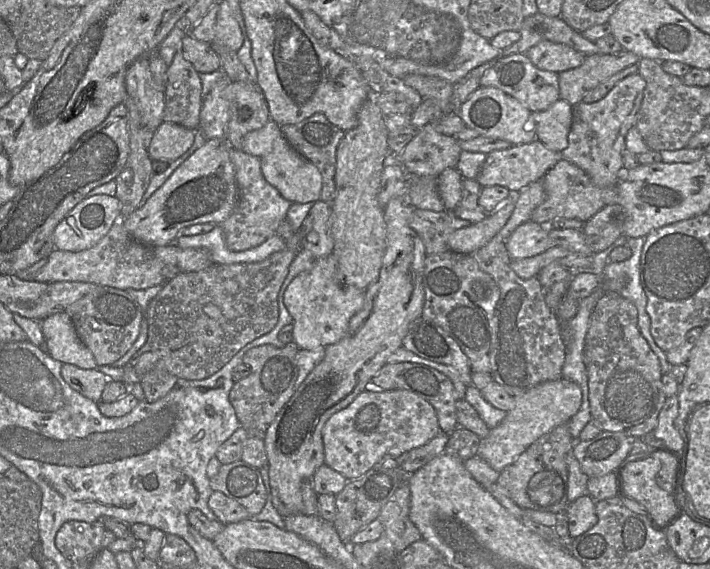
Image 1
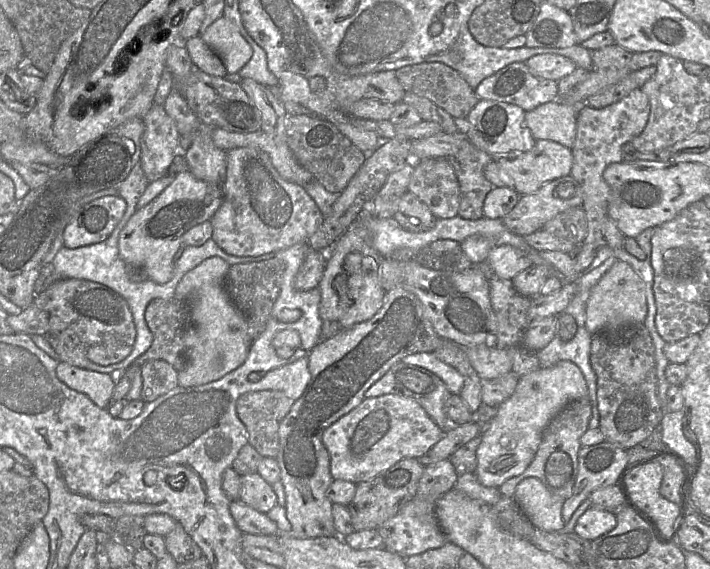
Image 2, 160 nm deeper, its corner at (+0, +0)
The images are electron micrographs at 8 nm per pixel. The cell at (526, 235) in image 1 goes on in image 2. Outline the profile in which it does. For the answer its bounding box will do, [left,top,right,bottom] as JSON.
[486,245,533,280]

